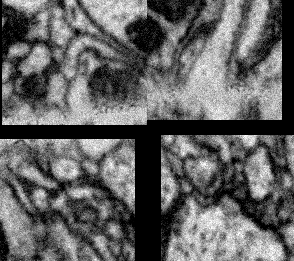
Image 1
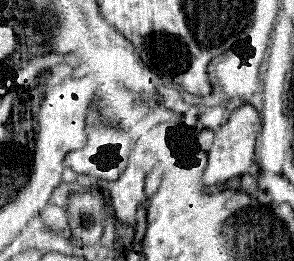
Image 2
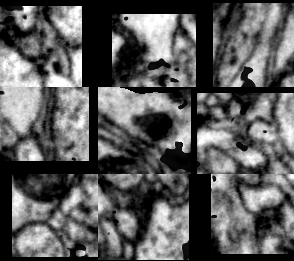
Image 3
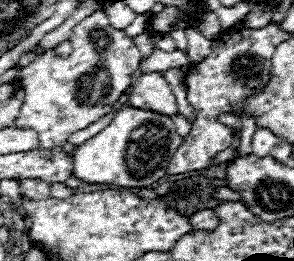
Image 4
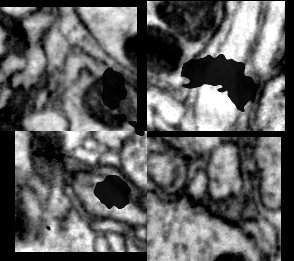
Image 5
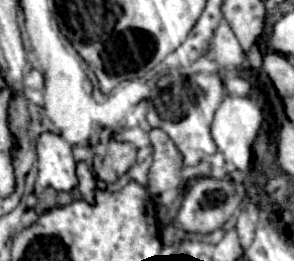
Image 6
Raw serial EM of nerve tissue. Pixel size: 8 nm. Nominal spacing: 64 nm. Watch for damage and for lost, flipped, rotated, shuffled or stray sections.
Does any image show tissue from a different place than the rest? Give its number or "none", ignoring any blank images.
4

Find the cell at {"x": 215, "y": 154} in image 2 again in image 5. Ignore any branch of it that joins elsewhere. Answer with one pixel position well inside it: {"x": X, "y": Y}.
{"x": 224, "y": 163}

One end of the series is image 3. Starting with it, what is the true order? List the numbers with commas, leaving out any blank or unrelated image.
3, 1, 5, 6, 2

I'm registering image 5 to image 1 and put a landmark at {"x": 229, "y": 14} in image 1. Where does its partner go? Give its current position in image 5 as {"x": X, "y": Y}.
{"x": 242, "y": 25}

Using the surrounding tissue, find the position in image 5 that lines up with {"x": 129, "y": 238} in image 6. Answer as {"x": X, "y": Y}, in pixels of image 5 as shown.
{"x": 151, "y": 244}

